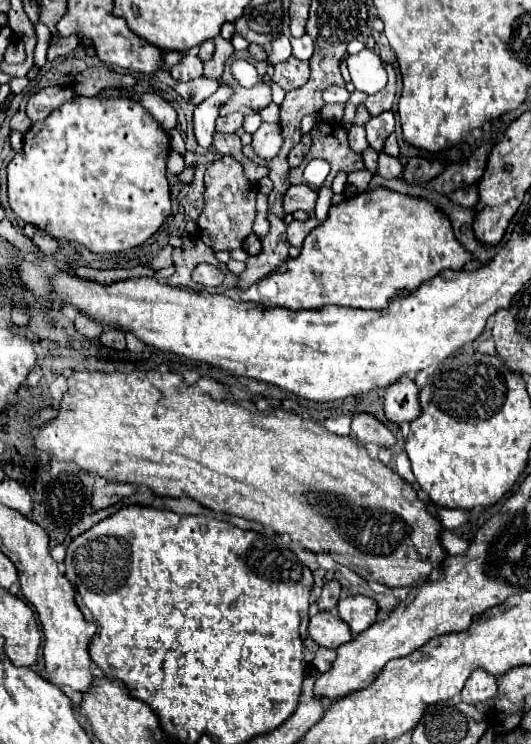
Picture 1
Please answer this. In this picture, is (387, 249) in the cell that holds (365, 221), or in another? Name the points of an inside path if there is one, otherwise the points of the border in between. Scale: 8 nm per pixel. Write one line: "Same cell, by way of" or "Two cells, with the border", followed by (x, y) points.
Same cell, by way of (371, 240)

